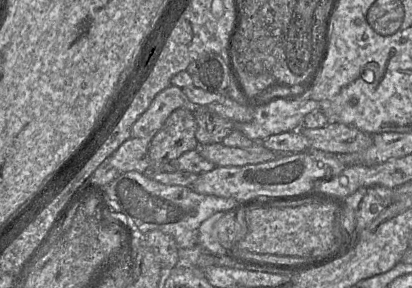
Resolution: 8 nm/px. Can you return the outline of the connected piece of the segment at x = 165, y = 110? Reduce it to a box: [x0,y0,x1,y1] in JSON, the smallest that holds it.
[131,86,190,141]

